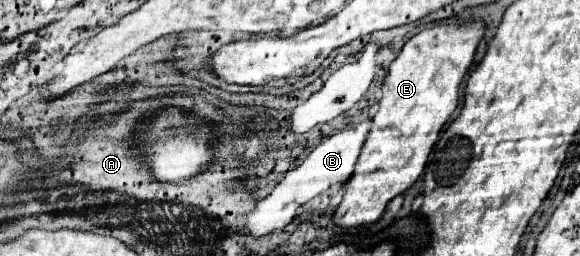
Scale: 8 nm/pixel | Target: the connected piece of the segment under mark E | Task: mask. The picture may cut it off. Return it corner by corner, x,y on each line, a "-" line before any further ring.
481,21
467,25
433,25
413,35
403,45
383,81
379,109
373,117
355,171
345,183
343,201
333,213
335,225
351,229
377,223
387,203
403,195
421,177
443,125
457,109
459,83
473,63
483,33
485,25

